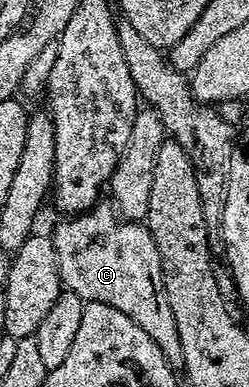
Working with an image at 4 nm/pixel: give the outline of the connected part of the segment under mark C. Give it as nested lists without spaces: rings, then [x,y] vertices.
[[[108,202],[97,203],[95,208],[89,208],[87,212],[61,220],[64,221],[50,232],[58,258],[61,285],[86,302],[102,302],[106,306],[114,306],[114,310],[122,310],[130,322],[138,322],[138,326],[142,326],[142,330],[146,330],[146,334],[158,342],[158,350],[162,350],[169,364],[183,365],[178,322],[174,322],[174,310],[170,310],[170,302],[166,298],[162,258],[158,258],[158,246],[154,246],[154,238],[148,227],[140,222],[121,220],[115,207]]]

